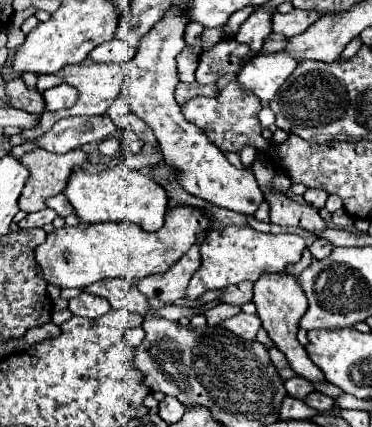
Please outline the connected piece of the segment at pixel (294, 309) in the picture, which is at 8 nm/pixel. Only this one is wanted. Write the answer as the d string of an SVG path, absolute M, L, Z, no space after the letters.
M277 272L277 274L263 274L257 282L255 282L255 296L253 296L253 304L257 306L257 316L263 322L263 328L267 330L269 338L275 342L275 346L287 356L287 362L291 364L293 372L297 376L303 376L311 382L325 382L323 372L317 370L317 366L311 362L309 354L305 352L305 348L299 344L297 340L297 330L299 330L299 322L307 310L307 298L303 294L303 290L299 290L297 278L293 278L291 274L285 272Z

